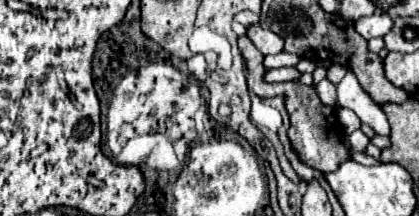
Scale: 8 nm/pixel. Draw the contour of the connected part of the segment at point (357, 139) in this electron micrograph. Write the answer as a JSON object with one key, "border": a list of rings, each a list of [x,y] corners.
{"border":[[[356,129],[354,133],[350,133],[350,135],[348,135],[348,141],[350,141],[350,147],[352,147],[354,151],[364,151],[366,145],[370,143],[370,139],[362,133],[362,129]]]}

